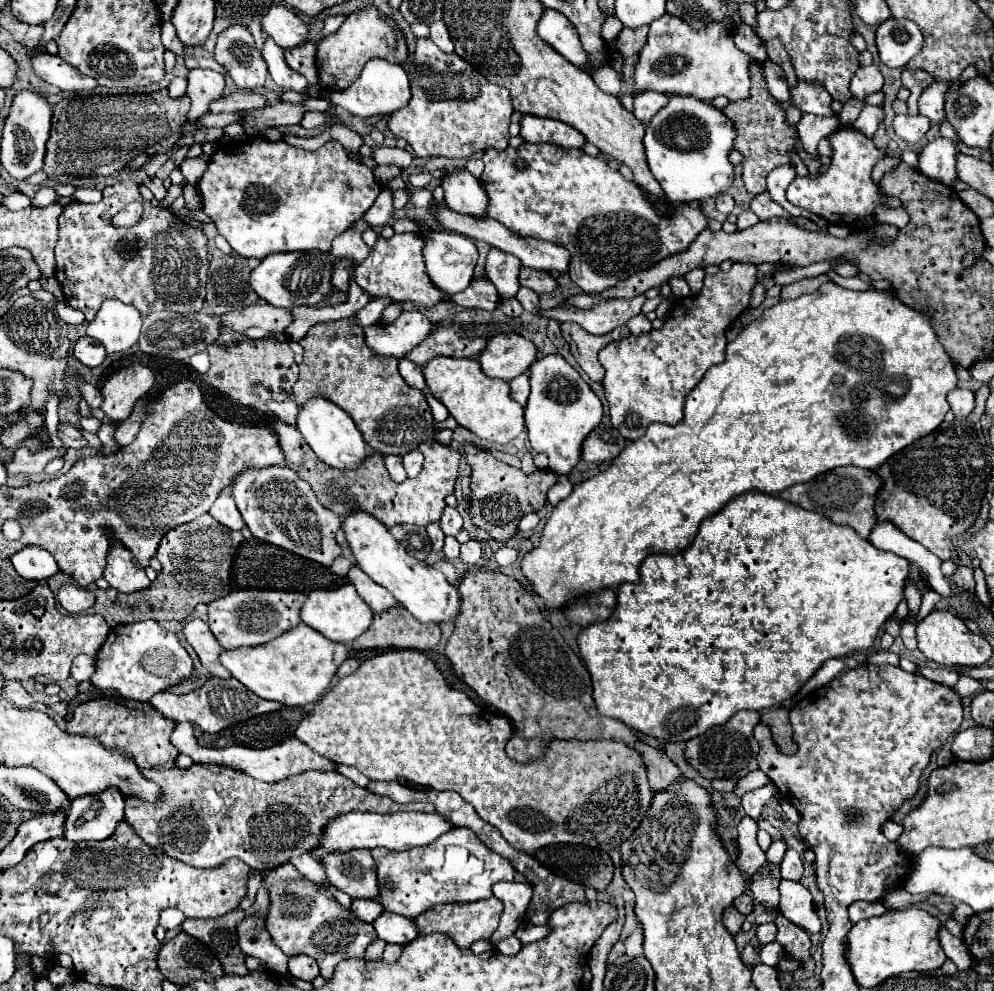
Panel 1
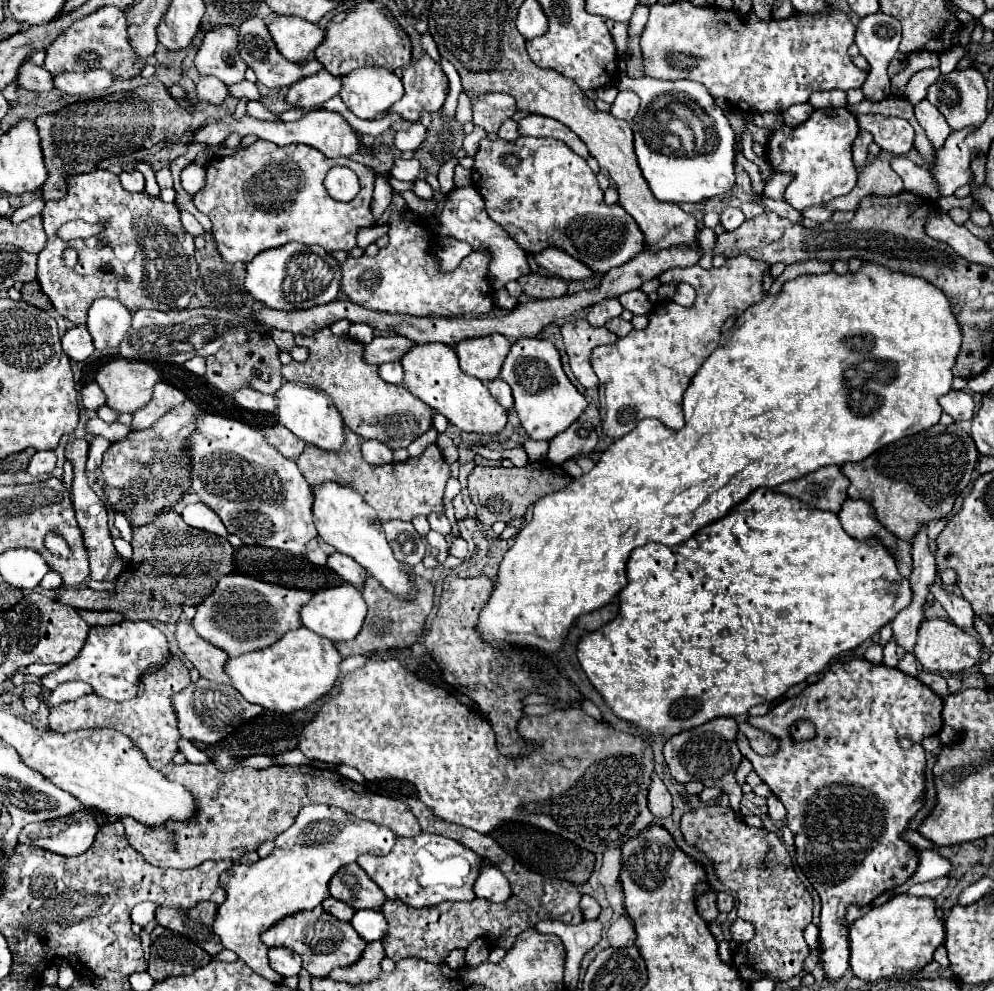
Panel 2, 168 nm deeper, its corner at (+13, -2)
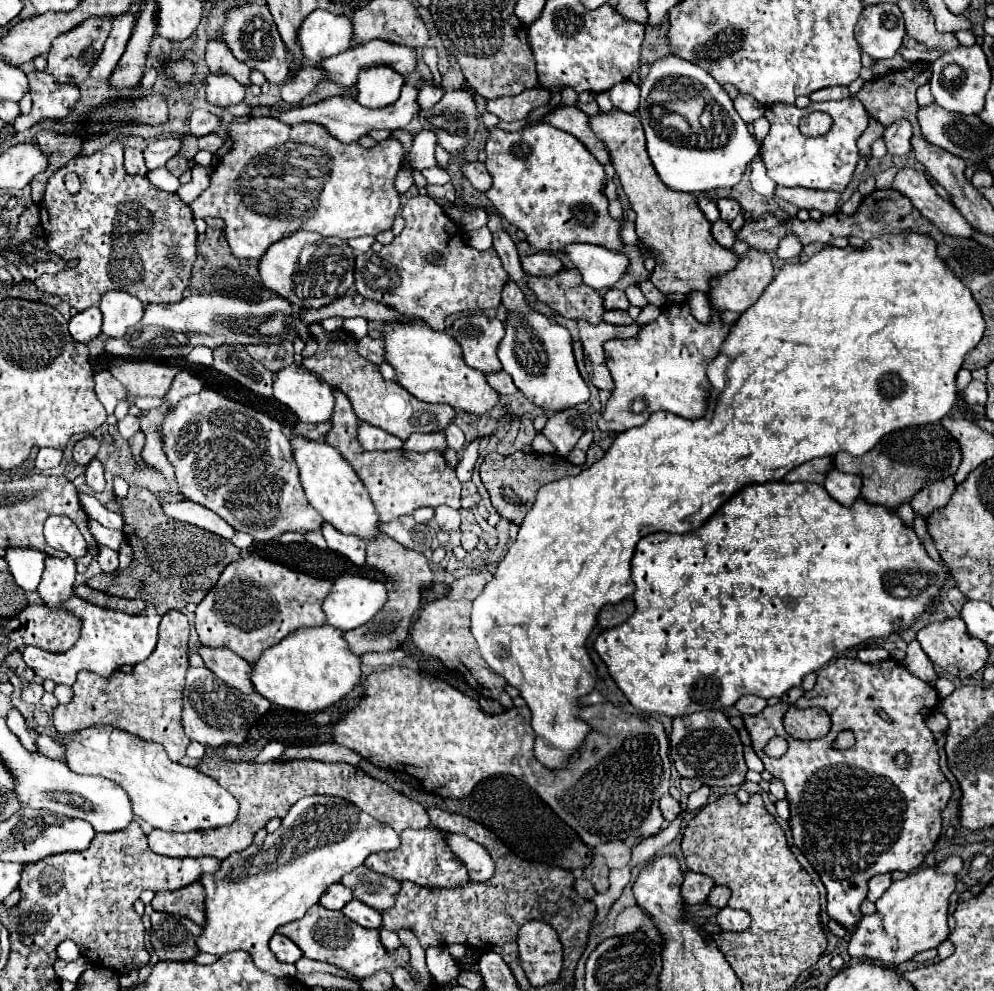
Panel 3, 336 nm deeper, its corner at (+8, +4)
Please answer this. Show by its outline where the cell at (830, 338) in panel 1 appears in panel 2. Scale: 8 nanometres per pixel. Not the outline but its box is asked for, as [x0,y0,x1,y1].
[478,263,962,655]

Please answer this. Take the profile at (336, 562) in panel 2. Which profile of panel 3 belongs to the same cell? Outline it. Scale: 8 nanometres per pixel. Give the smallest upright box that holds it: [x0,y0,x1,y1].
[321,521,365,565]

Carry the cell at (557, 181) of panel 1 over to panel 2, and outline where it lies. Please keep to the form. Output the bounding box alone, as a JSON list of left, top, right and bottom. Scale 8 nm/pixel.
[472,139,646,275]

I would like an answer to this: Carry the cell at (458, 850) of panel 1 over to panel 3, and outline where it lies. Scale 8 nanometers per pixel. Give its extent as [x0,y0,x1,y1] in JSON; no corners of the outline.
[365,829,469,887]

